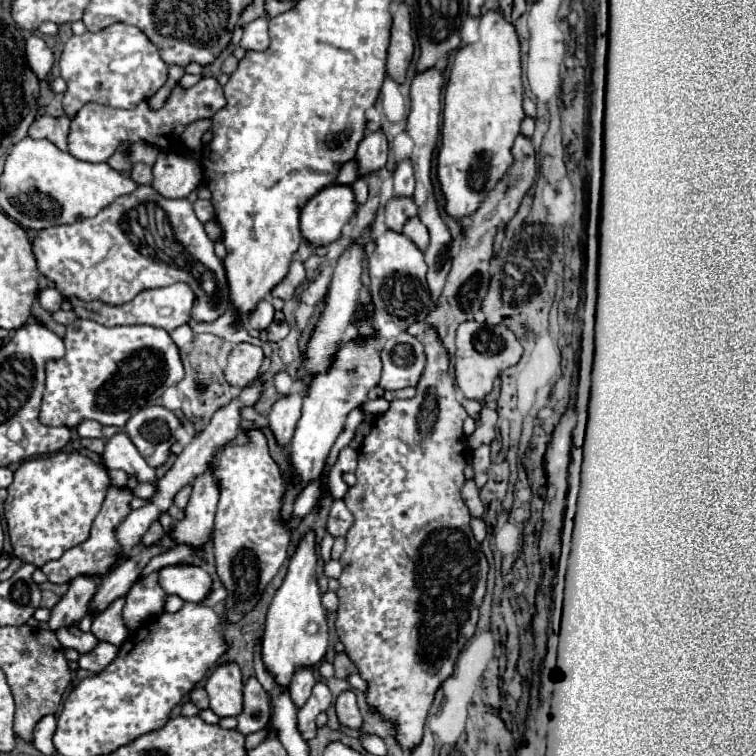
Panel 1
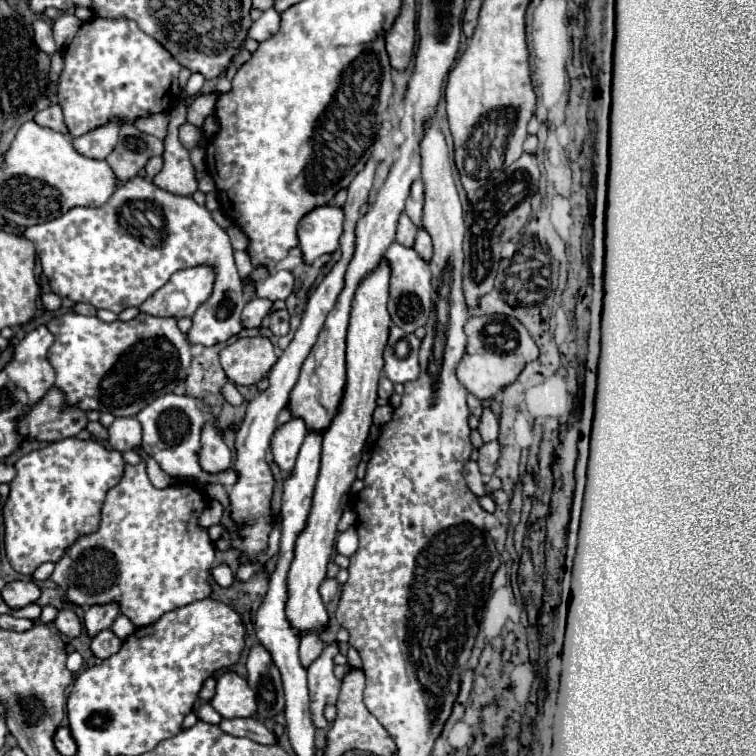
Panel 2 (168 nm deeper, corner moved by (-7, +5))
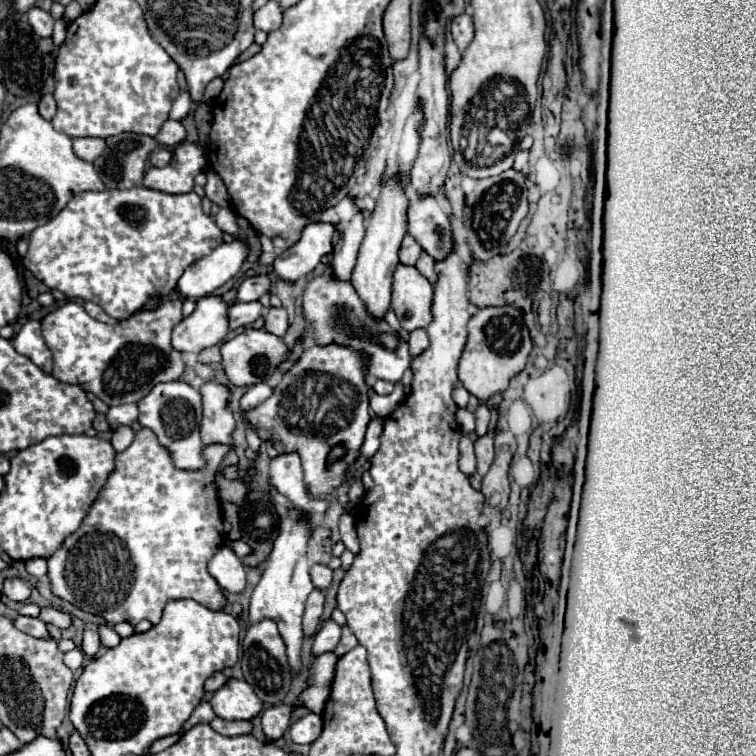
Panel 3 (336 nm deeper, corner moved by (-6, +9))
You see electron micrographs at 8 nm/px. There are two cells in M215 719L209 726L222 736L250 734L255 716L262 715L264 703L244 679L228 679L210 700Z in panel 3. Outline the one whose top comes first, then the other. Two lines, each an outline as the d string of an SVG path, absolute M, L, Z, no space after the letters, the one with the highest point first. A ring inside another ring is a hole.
M228 679L210 700L215 715L223 720L253 720L262 715L264 703L244 679Z
M215 717L209 726L211 726L215 732L222 734L222 736L229 737L250 734L252 730L252 722L248 720L228 721L218 717Z

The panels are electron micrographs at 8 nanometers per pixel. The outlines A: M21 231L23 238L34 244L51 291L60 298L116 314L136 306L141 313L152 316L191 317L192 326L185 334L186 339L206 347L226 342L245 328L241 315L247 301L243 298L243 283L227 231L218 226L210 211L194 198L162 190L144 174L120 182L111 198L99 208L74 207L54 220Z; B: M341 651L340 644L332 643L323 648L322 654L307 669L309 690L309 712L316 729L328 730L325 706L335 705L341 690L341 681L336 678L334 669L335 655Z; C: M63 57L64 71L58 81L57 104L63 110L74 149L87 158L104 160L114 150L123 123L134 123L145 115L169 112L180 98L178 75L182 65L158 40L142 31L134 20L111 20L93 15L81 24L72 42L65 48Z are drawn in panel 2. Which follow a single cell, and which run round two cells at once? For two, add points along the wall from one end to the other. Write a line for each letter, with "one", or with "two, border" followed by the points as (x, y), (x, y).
A: two, border (138, 306), (179, 269), (207, 265), (214, 276), (212, 288), (209, 296), (192, 316)
B: one
C: two, border (122, 123), (116, 117), (111, 118), (92, 130), (73, 137)

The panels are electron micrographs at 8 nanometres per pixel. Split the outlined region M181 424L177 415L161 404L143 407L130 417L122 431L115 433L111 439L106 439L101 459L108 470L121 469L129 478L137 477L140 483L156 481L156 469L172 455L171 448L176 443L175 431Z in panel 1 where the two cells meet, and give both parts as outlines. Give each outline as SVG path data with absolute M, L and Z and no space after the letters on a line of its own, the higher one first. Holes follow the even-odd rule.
M161 404L139 409L125 424L125 432L133 441L143 460L151 468L161 467L169 459L175 431L181 427L177 415Z
M125 430L115 433L111 439L106 439L101 457L108 470L121 469L129 478L137 477L140 483L157 480L156 469L143 460Z

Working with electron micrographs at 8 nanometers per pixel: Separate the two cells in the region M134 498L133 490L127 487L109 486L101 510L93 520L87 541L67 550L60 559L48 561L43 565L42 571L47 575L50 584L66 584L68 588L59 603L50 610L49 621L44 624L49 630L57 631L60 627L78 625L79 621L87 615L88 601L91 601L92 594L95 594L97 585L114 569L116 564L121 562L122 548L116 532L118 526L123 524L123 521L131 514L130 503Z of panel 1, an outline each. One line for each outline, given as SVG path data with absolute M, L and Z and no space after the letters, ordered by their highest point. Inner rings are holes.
M109 486L101 510L93 520L87 541L67 550L60 559L48 561L47 564L43 565L42 571L47 575L48 582L50 584L67 585L80 576L104 578L108 575L114 569L114 566L121 562L120 553L122 548L116 532L118 526L123 524L123 521L131 514L130 503L134 498L133 490L127 487Z
M80 576L67 584L68 591L50 610L49 621L44 624L51 631L60 627L78 625L87 615L88 601L95 594L102 578Z

